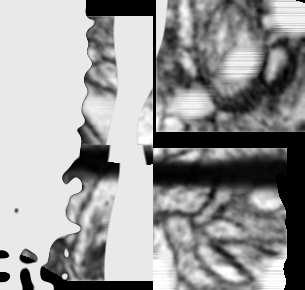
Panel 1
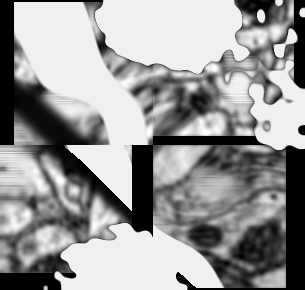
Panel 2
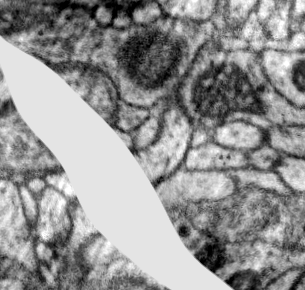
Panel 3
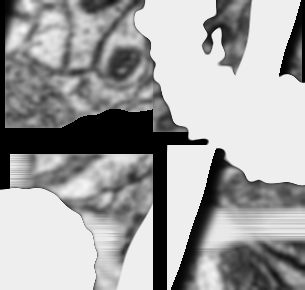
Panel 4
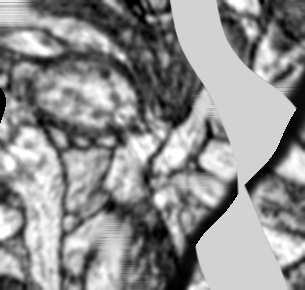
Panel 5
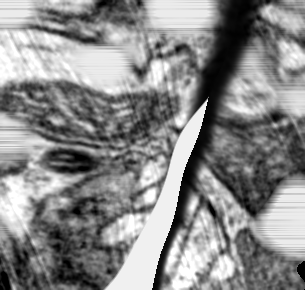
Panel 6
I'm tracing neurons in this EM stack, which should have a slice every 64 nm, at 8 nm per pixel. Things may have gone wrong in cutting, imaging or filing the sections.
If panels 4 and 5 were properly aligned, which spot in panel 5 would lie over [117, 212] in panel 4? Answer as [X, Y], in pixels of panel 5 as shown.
[89, 205]

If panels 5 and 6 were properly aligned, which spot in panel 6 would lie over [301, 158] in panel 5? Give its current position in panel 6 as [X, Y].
[97, 245]

